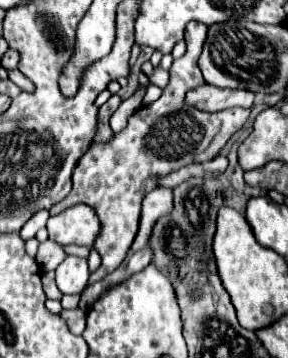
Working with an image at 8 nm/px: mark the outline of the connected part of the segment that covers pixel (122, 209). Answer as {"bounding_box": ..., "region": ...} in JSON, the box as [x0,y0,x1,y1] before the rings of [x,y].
{"bounding_box":[49,21,249,283],"region":[[[193,21],[187,25],[187,53],[181,59],[173,61],[169,69],[171,79],[169,85],[163,89],[163,95],[155,103],[139,107],[129,117],[127,127],[121,133],[115,133],[111,141],[89,147],[89,151],[79,159],[73,171],[71,193],[49,210],[49,214],[54,216],[67,209],[69,203],[85,203],[97,213],[101,229],[93,243],[93,249],[101,255],[101,267],[91,273],[91,283],[101,281],[105,275],[113,273],[125,259],[137,233],[141,199],[145,197],[145,193],[155,189],[155,179],[189,163],[213,159],[249,117],[249,111],[237,107],[219,113],[203,113],[185,103],[185,93],[205,83],[201,70],[197,67],[205,37],[207,27],[203,23]]]}

